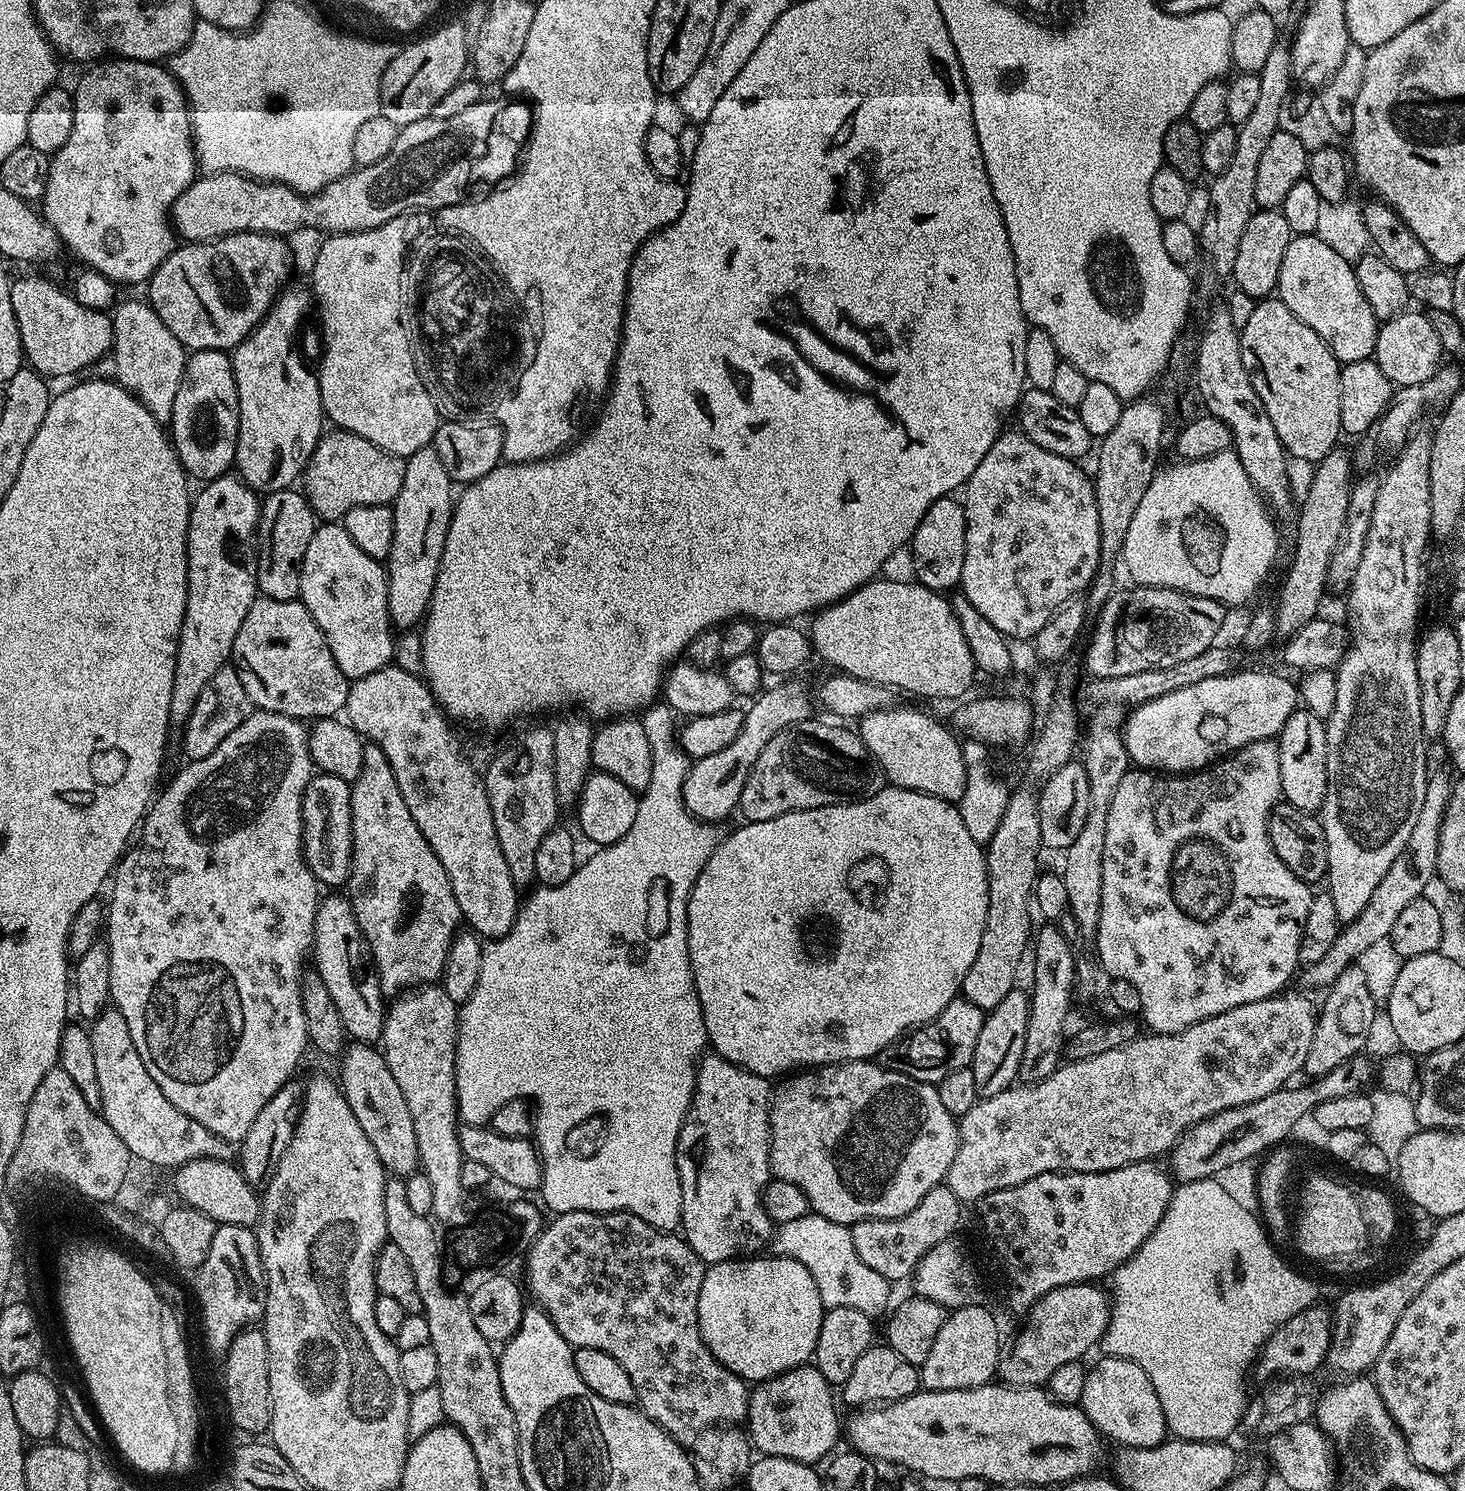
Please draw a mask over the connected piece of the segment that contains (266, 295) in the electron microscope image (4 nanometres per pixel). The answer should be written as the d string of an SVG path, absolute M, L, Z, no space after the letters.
M235 232L229 236L220 236L216 240L188 242L183 246L177 246L173 248L170 255L162 262L162 266L158 266L154 270L154 274L146 282L146 289L148 288L146 299L151 304L152 309L158 314L158 318L162 318L162 322L166 322L170 334L174 334L174 338L178 338L178 342L182 342L185 349L218 350L222 352L237 348L263 322L264 315L272 309L272 303L276 301L277 295L285 283L283 280L292 272L292 252L288 249L288 242L287 239L279 236L269 236L267 232Z

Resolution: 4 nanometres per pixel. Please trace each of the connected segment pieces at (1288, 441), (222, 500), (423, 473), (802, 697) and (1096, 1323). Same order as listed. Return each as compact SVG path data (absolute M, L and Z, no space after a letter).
M1264 298L1257 302L1254 306L1254 314L1250 314L1246 326L1240 329L1240 353L1242 354L1242 366L1246 366L1246 374L1250 374L1250 382L1254 386L1254 390L1258 390L1258 398L1262 398L1262 406L1266 406L1266 414L1270 414L1270 422L1274 422L1274 430L1278 430L1278 438L1282 442L1285 453L1293 461L1318 462L1322 458L1326 458L1326 454L1330 454L1332 449L1337 447L1339 440L1336 439L1341 439L1342 436L1340 415L1338 414L1338 382L1342 365L1334 358L1334 354L1326 346L1326 342L1322 342L1322 338L1318 338L1318 334L1314 334L1314 330L1310 330L1310 326L1306 326L1306 322L1302 322L1302 318L1295 316L1279 298Z
M236 474L209 480L201 488L204 489L197 496L195 493L188 515L188 593L174 666L174 694L170 694L172 726L182 726L188 721L194 702L198 702L198 694L202 694L206 682L210 682L210 678L214 678L214 674L231 661L234 638L238 638L238 629L242 627L246 614L250 614L250 606L258 599L256 565L250 559L250 545L256 535L256 524L260 521L261 497Z
M435 446L414 450L414 454L406 457L402 474L402 490L398 490L398 498L390 505L394 514L394 542L390 546L390 554L386 561L386 575L388 578L388 617L392 619L393 629L415 629L427 613L428 604L434 594L434 582L438 578L438 566L442 562L442 550L446 546L446 534L450 530L452 521L454 507L452 488L454 489L454 482L450 474L446 474L446 466L442 466L442 458L438 458L438 450Z
M780 682L777 688L769 692L761 691L751 701L752 709L744 712L742 730L730 746L718 750L718 754L710 754L706 758L695 761L689 767L684 779L684 808L698 820L705 822L721 822L731 812L735 813L740 806L740 795L746 786L746 778L766 742L777 736L782 730L786 730L792 724L800 724L803 720L813 715L812 704L804 693L800 684L788 684L792 682Z
M1085 1282L1082 1284L1067 1284L1052 1288L1050 1294L1041 1298L1031 1310L1023 1317L1024 1325L1012 1344L1012 1349L1007 1349L1006 1358L1001 1359L998 1369L998 1376L1005 1384L1013 1388L1035 1388L1047 1385L1050 1374L1062 1366L1062 1362L1083 1361L1084 1355L1091 1348L1099 1345L1100 1339L1104 1336L1106 1326L1110 1322L1110 1296L1107 1291L1100 1289L1101 1285L1096 1282Z

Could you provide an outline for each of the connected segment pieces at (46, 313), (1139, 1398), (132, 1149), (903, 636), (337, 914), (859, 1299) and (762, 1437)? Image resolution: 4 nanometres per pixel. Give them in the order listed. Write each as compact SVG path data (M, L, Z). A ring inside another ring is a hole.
M20 276L11 281L10 302L14 306L14 318L18 322L20 344L24 348L25 361L41 376L72 376L83 368L99 362L112 351L112 317L107 311L90 309L75 300L73 293L63 292L52 280L44 276Z
M1104 1356L1100 1358L1093 1368L1087 1371L1086 1381L1082 1386L1082 1398L1078 1405L1090 1422L1099 1430L1105 1439L1112 1439L1117 1445L1127 1448L1150 1449L1162 1444L1167 1437L1167 1424L1158 1394L1154 1391L1154 1384L1150 1382L1149 1375L1136 1362L1117 1356Z
M115 1006L105 1007L104 1011L91 1021L90 1031L94 1046L94 1072L98 1074L98 1094L100 1095L99 1113L104 1121L126 1142L129 1157L141 1160L141 1165L152 1165L163 1170L175 1170L191 1160L232 1160L234 1156L233 1141L218 1138L202 1122L194 1122L166 1094L162 1094L162 1086L150 1078L150 1070L146 1070L146 1062L142 1062L142 1054L138 1054L138 1046L134 1046L134 1038L130 1038L130 1026L126 1018L122 1018L120 1009Z
M877 578L870 580L860 588L855 588L846 598L842 598L836 604L830 604L827 608L820 609L811 617L812 628L810 627L810 639L817 657L821 656L828 664L833 664L837 673L862 678L866 682L884 684L887 688L909 692L912 696L925 696L928 700L952 700L955 696L960 696L972 684L972 675L977 675L978 669L974 658L970 654L970 646L966 646L966 638L962 635L962 626L954 614L952 605L947 595L930 590L926 586L909 582L903 584L900 580L884 580Z
M328 894L321 899L316 917L314 918L314 934L312 935L311 955L316 956L314 970L326 982L326 990L330 998L334 998L334 1006L338 1006L338 1014L344 1023L344 1031L355 1043L375 1045L384 1034L384 1018L386 1015L386 997L379 987L360 988L356 981L356 971L360 968L360 955L365 955L366 945L364 935L360 933L358 922L354 918L352 903L348 901L347 895Z
M815 1214L794 1218L794 1222L786 1222L775 1229L770 1248L775 1255L794 1258L810 1270L825 1309L850 1306L850 1310L862 1310L862 1314L873 1318L883 1317L889 1311L888 1299L892 1296L893 1285L858 1258L849 1225L830 1222L830 1218Z
M811 1363L759 1381L748 1397L746 1421L746 1431L755 1451L803 1464L815 1465L816 1460L823 1461L837 1447L836 1439L842 1436L842 1416L840 1420L832 1392L833 1385L828 1384Z

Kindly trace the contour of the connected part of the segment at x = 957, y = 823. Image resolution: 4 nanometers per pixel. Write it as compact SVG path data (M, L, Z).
M885 786L881 792L874 794L869 800L856 800L852 804L831 804L830 806L807 808L797 812L787 812L778 818L754 820L741 823L741 825L741 828L734 829L729 836L725 835L721 839L720 845L714 850L714 854L710 854L702 874L698 874L698 878L694 882L692 893L688 899L688 957L692 967L692 977L696 983L696 993L702 1006L702 1018L706 1022L708 1044L715 1055L721 1056L723 1060L734 1062L747 1072L769 1078L780 1078L793 1070L807 1070L822 1064L845 1064L847 1060L872 1060L883 1048L890 1046L890 1042L894 1042L905 1032L930 1022L935 1016L942 1014L942 1010L946 1010L946 1006L951 1000L957 999L960 984L966 978L966 970L970 970L970 966L974 966L974 958L978 958L978 946L982 946L982 930L986 926L986 910L988 909L988 867L984 861L985 849L980 842L970 836L965 823L962 822L962 814L953 801L943 800L925 792Z

